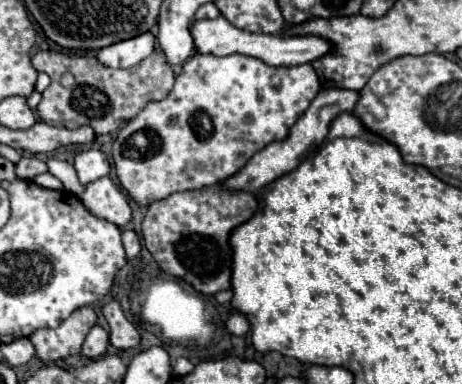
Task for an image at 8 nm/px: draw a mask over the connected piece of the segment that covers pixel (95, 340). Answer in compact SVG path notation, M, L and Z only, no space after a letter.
M93 326L93 330L87 334L83 348L81 348L81 356L97 360L99 356L103 356L109 348L109 334L101 328L101 326Z

